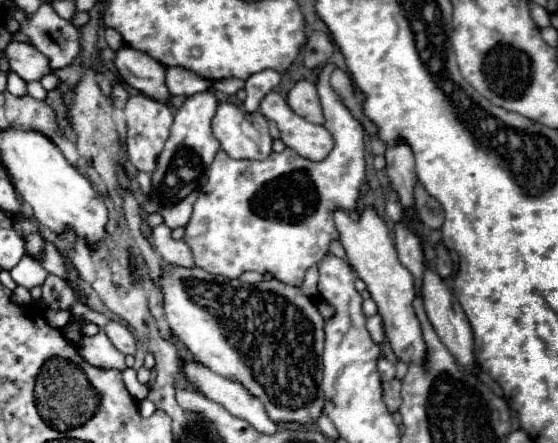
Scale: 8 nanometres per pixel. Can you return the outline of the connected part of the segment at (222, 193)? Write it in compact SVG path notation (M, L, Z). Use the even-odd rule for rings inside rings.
M324 66L316 80L318 96L320 100L324 100L324 120L326 120L324 126L334 136L334 148L324 160L320 162L306 160L298 156L292 148L286 148L280 154L272 152L266 160L234 160L224 150L216 154L210 166L208 182L200 190L200 196L194 204L194 214L190 222L184 226L184 238L182 238L192 248L194 262L198 268L228 278L238 278L242 272L248 270L260 274L270 272L280 282L300 286L306 270L316 266L324 258L324 254L328 254L330 240L338 238L332 220L332 210L342 208L352 216L358 216L356 200L366 174L364 128L352 116L342 98L332 90L330 86L332 68L334 66Z

